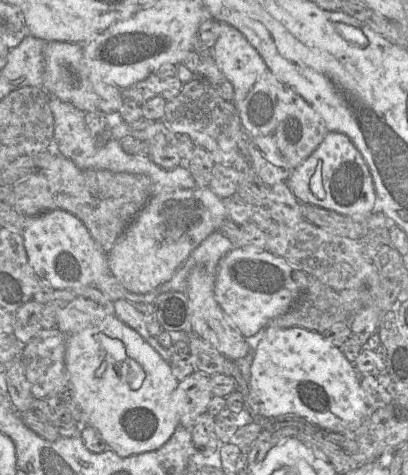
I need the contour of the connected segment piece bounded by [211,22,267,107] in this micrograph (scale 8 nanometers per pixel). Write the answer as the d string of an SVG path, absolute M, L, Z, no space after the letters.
M217 22L217 40L211 50L224 78L233 86L233 103L238 107L267 67L244 35L225 23Z

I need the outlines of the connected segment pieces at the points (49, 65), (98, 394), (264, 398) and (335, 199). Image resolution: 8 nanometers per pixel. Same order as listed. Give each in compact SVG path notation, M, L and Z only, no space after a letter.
M61 41L46 43L43 88L51 96L72 104L84 113L102 112L109 115L119 112L125 98L123 91L104 82L92 85L83 59L83 47L76 43Z
M114 314L103 321L85 328L75 334L67 336L65 349L65 364L68 372L68 389L80 406L86 425L97 430L109 449L113 450L120 457L129 457L160 449L172 436L179 426L179 415L175 406L175 389L178 380L172 374L170 365L131 327L124 324Z
M268 324L253 355L248 379L247 410L264 417L298 416L327 432L350 432L368 417L360 376L341 349L323 334L303 327L279 328Z
M327 132L317 149L291 173L287 184L302 204L350 217L365 217L374 210L376 192L368 166L351 140L339 132Z

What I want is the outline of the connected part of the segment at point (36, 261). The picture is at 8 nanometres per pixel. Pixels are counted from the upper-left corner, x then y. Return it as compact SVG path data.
M53 209L30 217L21 235L33 271L53 290L93 286L99 277L109 273L107 254L81 220L69 212Z

